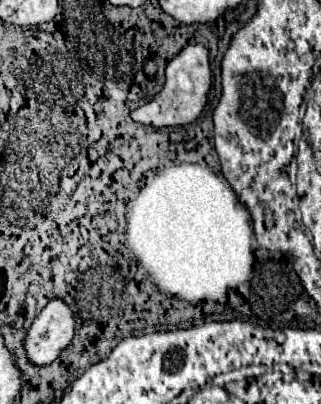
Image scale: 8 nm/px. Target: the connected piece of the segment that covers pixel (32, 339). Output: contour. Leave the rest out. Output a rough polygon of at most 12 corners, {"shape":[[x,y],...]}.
{"shape":[[53,297],[27,331],[35,365],[55,361],[71,343],[73,309]]}

